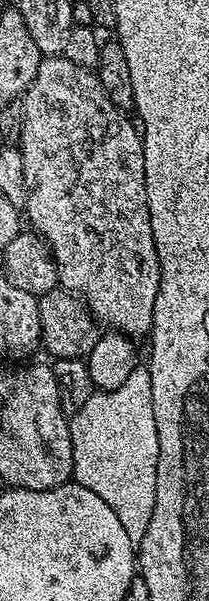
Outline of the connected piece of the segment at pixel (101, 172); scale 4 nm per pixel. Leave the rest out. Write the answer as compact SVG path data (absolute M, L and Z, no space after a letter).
M61 55L43 56L40 67L36 71L36 79L26 88L21 98L24 111L24 127L20 148L24 159L24 179L26 180L26 204L24 217L30 220L29 228L37 233L50 247L54 256L54 268L58 270L58 284L70 293L76 294L89 307L95 321L111 330L126 334L131 339L145 338L151 327L152 315L156 307L156 295L160 291L160 263L156 255L156 243L152 239L152 223L148 215L148 199L146 198L146 176L144 175L144 147L139 126L129 121L127 114L112 103L112 99L104 91L97 72L86 69L80 63L72 63L72 59Z

